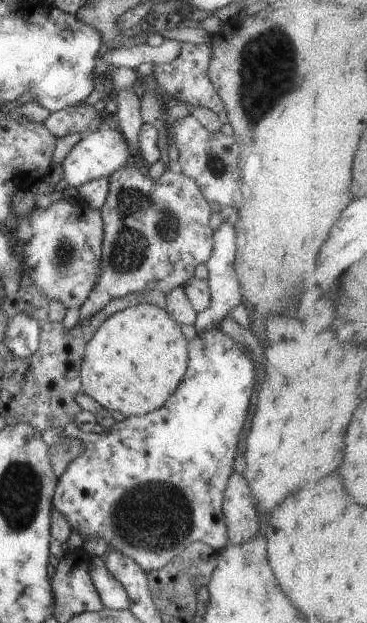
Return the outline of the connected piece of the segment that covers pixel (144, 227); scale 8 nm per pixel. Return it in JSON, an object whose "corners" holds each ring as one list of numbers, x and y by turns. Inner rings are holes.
{"corners":[[123,165,115,169,108,179,109,191,100,208,103,221,101,273,88,298,79,307,79,323,87,321,89,315,97,313,109,301,127,293,157,289,166,295,171,289,189,281,194,275,195,267,208,263,212,256,214,231,208,225,209,216,212,214,211,207,191,177,180,174,172,167,163,171,157,179,152,179,148,174,142,175,139,169,132,165]]}

